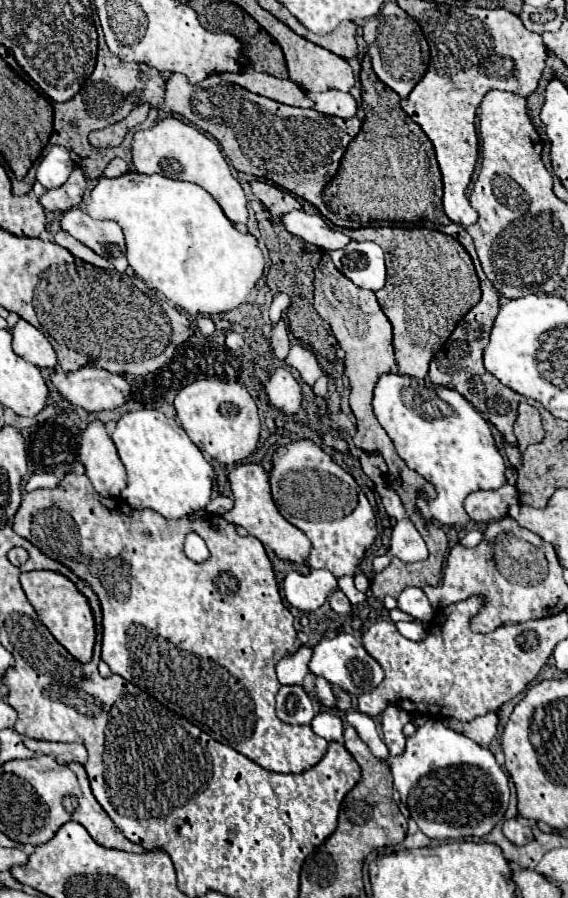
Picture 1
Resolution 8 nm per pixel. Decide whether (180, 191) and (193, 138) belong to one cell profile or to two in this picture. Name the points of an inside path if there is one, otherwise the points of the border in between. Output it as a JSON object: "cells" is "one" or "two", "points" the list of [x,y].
{"cells":"two","points":[[137,172],[146,175],[160,174],[165,176],[165,178],[198,184],[213,196],[221,205],[223,212],[229,217]]}

